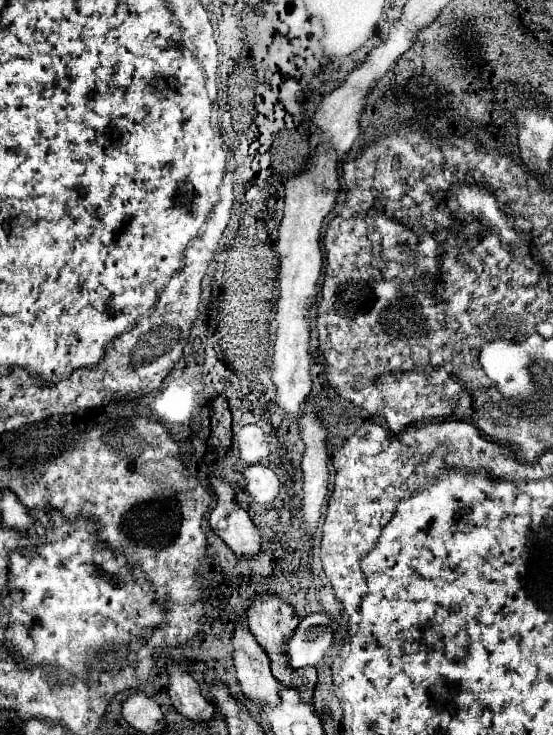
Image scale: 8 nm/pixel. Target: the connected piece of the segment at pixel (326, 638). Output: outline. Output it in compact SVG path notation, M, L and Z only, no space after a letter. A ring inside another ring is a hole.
M322 612L308 614L306 618L300 620L292 642L288 642L286 654L290 664L296 668L316 666L326 654L326 650L332 646L332 640L334 630L330 616Z

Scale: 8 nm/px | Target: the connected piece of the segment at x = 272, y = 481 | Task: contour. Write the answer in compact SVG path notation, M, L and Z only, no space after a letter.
M262 464L250 466L244 470L244 478L246 478L246 488L250 492L250 496L258 502L258 504L266 504L272 502L278 492L280 492L280 480L278 474Z

